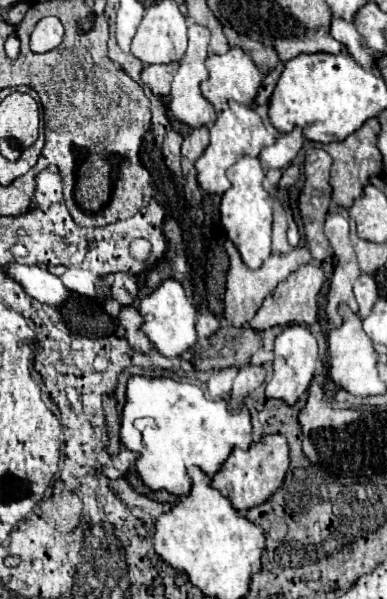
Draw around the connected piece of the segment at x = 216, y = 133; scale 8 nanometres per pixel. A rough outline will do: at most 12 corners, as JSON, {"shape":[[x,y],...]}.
{"shape":[[230,102],[196,160],[198,186],[230,188],[226,170],[276,142],[250,106]]}

